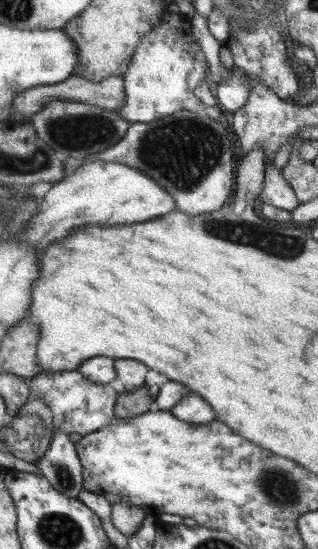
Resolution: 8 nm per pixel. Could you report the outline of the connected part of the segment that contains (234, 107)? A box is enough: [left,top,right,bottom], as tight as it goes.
[215,69,251,112]

